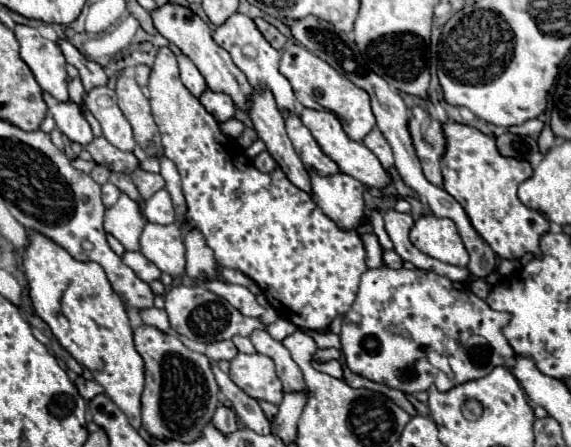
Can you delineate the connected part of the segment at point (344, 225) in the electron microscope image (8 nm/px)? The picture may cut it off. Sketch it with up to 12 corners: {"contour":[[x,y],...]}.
{"contour":[[339,172],[311,174],[317,206],[341,228],[355,230],[367,268],[383,248],[365,222],[363,186]]}

